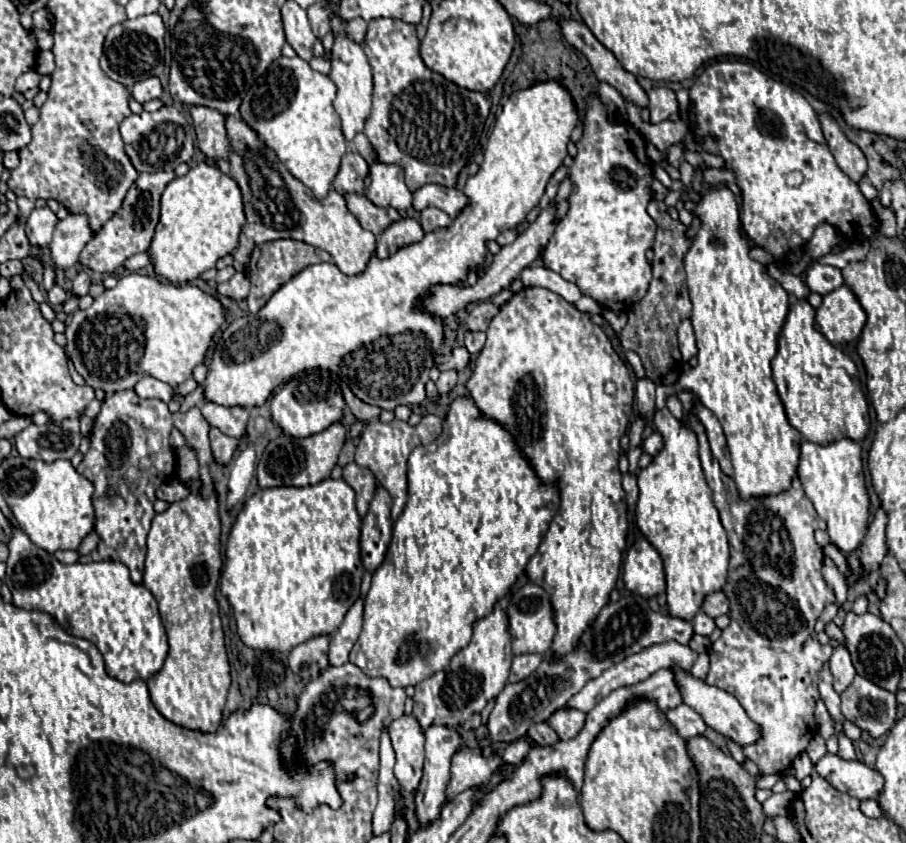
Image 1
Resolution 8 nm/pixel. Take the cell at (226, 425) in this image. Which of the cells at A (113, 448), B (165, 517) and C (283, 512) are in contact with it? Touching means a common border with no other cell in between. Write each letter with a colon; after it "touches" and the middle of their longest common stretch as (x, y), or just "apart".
A: apart
B: apart
C: apart

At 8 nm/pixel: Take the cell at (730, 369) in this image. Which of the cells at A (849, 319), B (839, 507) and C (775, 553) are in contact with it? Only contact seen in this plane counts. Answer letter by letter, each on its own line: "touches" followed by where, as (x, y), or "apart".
A: apart
B: touches (798, 457)
C: touches (761, 495)

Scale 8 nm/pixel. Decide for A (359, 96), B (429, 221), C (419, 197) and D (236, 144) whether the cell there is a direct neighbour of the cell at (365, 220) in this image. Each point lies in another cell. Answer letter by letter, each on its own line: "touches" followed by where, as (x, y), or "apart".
A: apart
B: apart
C: apart
D: touches (356, 218)

